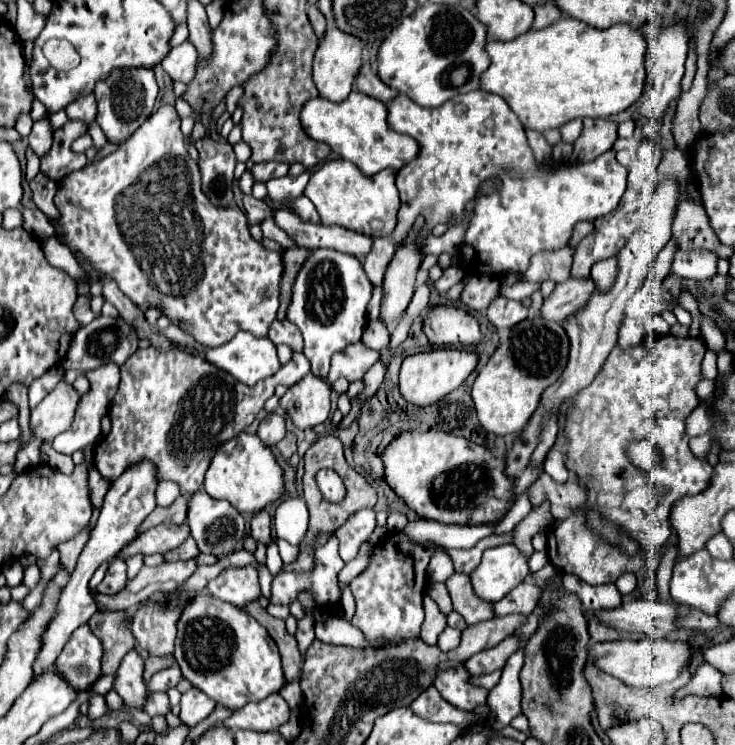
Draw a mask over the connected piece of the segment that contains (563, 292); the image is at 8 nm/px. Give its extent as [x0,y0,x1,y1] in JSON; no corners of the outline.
[540,278,594,322]

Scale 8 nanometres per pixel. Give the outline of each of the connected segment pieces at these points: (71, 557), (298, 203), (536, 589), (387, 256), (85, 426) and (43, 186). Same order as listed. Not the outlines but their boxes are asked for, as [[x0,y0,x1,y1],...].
[[58,526,90,572],[264,196,320,224],[492,582,542,616],[364,236,396,284],[52,364,120,454],[30,172,66,244]]

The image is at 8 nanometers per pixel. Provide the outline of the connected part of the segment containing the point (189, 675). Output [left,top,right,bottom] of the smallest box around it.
[174,596,284,710]

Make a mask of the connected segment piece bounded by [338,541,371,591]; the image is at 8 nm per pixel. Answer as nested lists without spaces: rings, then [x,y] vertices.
[[[365,541],[360,547],[358,556],[354,560],[346,563],[344,568],[339,572],[338,581],[341,591],[367,567],[368,552],[370,551],[370,549],[370,544],[368,543],[368,541]]]

